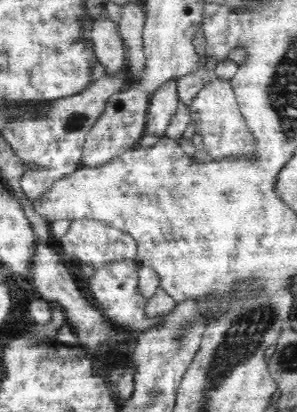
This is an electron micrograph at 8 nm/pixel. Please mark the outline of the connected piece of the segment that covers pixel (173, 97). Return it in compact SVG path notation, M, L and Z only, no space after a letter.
M176 78L162 83L151 97L147 111L145 133L157 135L160 138L164 136L180 105L179 103Z

